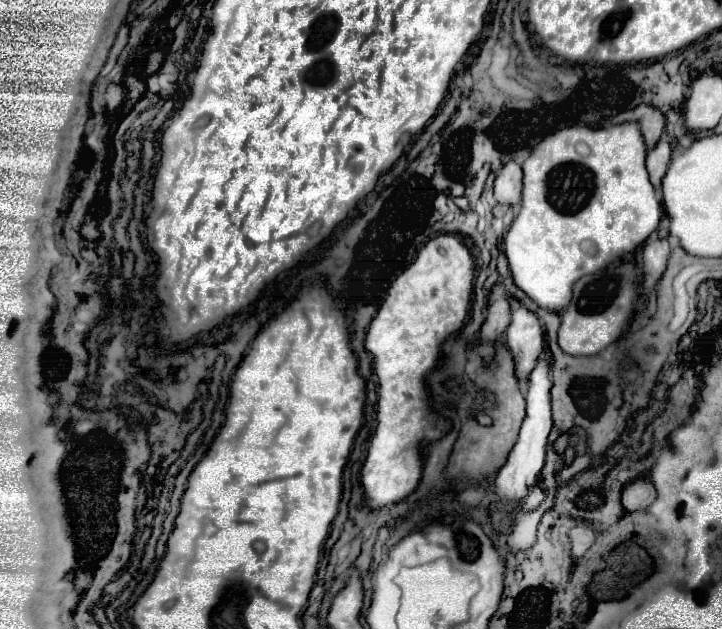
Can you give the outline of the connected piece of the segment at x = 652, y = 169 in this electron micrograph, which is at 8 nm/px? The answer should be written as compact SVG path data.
M658 142L656 148L648 150L648 156L646 156L646 168L648 168L648 174L650 174L650 182L656 190L660 190L660 184L662 184L662 178L666 174L666 168L668 168L668 162L670 162L670 144L668 142Z

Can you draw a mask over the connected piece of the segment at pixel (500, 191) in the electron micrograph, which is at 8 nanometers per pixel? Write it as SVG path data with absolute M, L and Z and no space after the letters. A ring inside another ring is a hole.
M508 162L494 180L494 198L502 206L516 206L522 198L522 168Z

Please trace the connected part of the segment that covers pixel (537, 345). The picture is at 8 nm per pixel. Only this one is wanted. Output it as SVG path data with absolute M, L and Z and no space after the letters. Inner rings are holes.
M518 306L512 312L512 322L508 328L510 330L506 330L506 344L514 358L514 370L518 380L526 382L538 358L544 354L544 330L536 314L526 310L524 306Z

